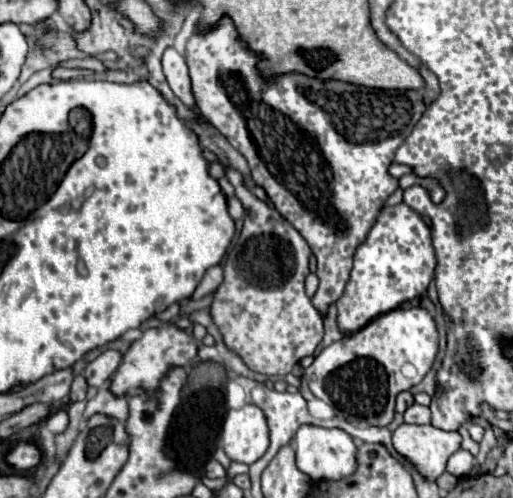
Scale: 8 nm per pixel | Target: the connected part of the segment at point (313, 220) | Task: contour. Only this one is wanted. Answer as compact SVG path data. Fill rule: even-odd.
M222 16L206 34L194 32L186 42L184 58L190 70L196 108L212 126L218 128L222 136L228 138L238 152L246 156L254 182L266 190L280 216L300 232L316 256L316 276L320 278L320 286L312 298L312 304L320 314L326 314L328 306L344 294L356 248L366 240L370 228L384 208L386 198L398 188L398 178L390 176L388 168L394 162L394 152L406 140L406 136L410 136L412 128L426 110L422 92L388 90L386 118L384 90L372 90L340 80L310 78L300 72L270 76L266 80L258 70L262 56L248 48L230 16Z

